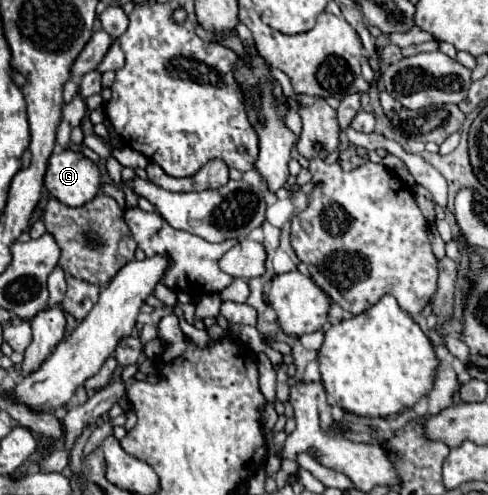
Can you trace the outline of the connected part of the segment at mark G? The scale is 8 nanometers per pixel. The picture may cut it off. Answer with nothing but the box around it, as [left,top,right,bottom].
[45,152,99,206]

